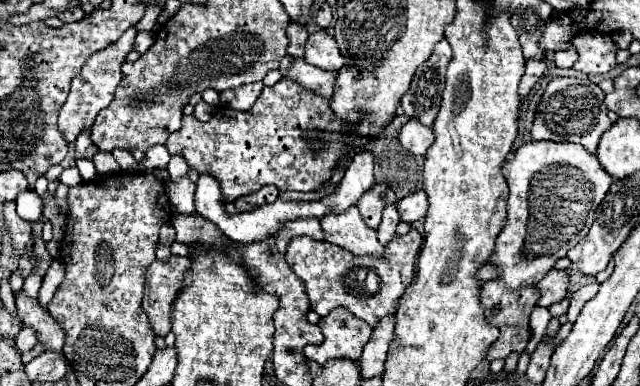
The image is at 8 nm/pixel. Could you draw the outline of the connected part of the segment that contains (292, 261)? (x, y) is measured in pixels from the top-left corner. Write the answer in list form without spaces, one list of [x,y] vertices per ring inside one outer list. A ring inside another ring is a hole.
[[[414,228],[406,236],[394,236],[392,242],[386,246],[386,254],[382,258],[354,256],[340,246],[332,246],[326,240],[318,242],[296,238],[288,242],[286,262],[292,272],[304,282],[312,310],[316,310],[320,316],[326,316],[330,310],[346,306],[348,310],[352,310],[354,316],[360,316],[374,328],[384,316],[396,314],[396,302],[414,278],[420,246],[422,236]]]

